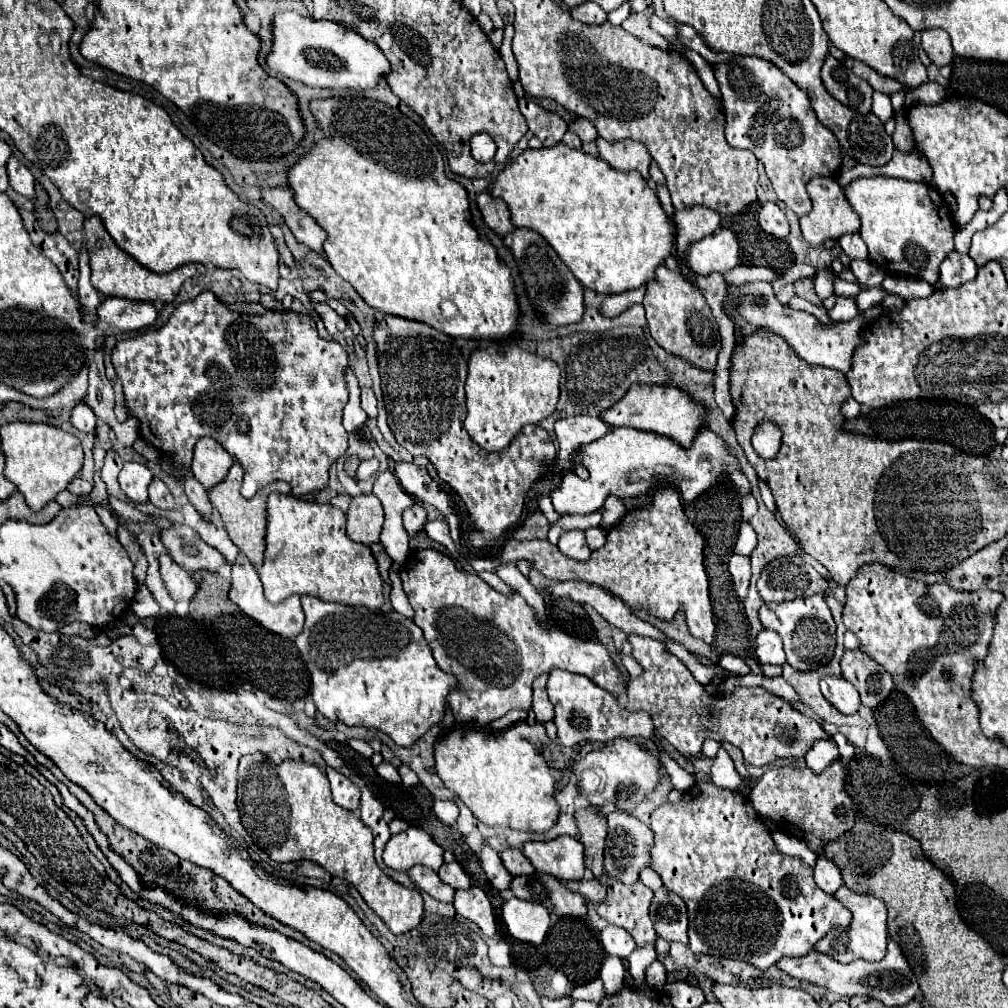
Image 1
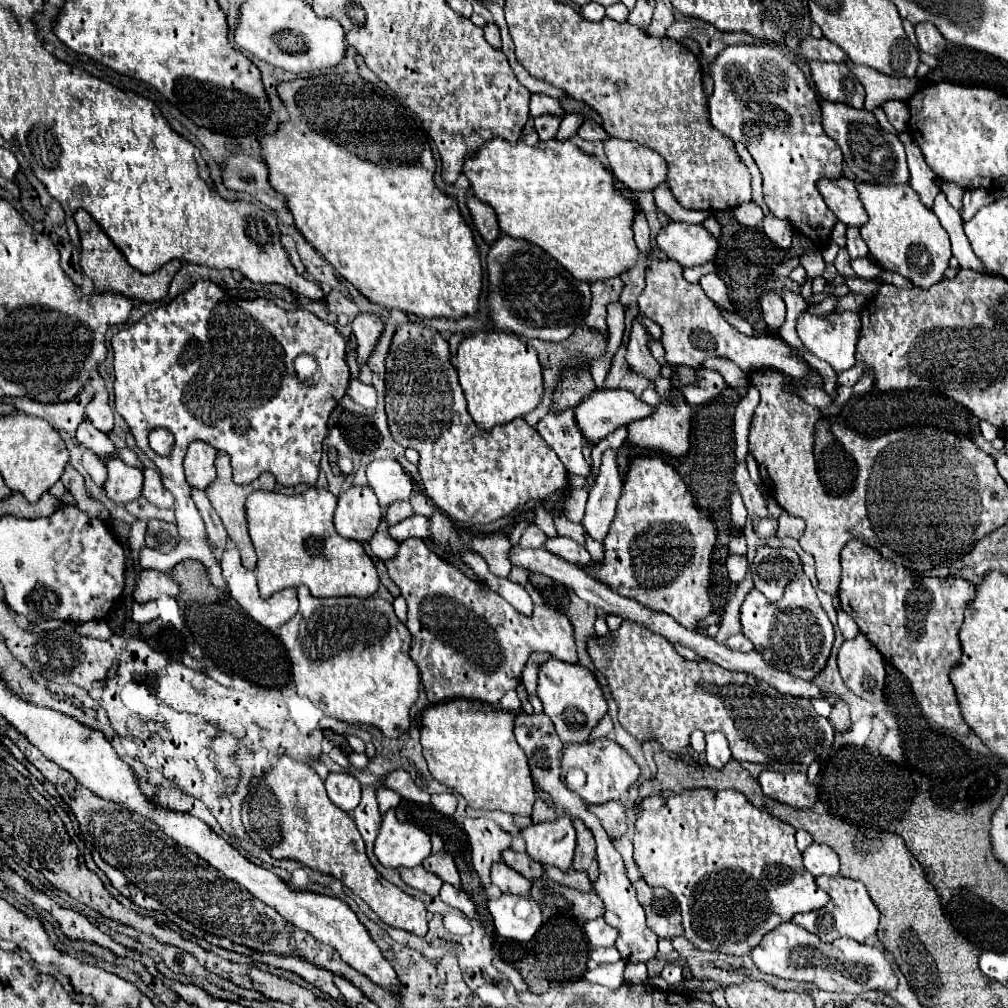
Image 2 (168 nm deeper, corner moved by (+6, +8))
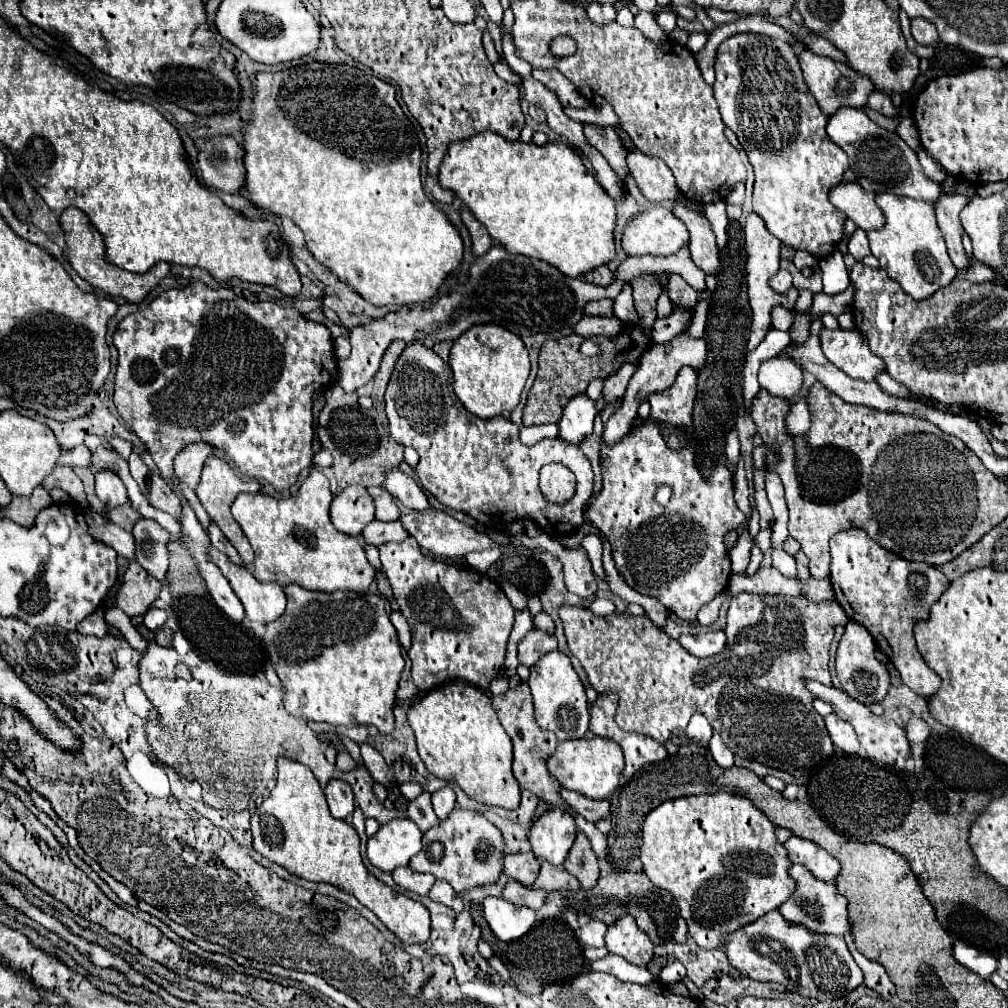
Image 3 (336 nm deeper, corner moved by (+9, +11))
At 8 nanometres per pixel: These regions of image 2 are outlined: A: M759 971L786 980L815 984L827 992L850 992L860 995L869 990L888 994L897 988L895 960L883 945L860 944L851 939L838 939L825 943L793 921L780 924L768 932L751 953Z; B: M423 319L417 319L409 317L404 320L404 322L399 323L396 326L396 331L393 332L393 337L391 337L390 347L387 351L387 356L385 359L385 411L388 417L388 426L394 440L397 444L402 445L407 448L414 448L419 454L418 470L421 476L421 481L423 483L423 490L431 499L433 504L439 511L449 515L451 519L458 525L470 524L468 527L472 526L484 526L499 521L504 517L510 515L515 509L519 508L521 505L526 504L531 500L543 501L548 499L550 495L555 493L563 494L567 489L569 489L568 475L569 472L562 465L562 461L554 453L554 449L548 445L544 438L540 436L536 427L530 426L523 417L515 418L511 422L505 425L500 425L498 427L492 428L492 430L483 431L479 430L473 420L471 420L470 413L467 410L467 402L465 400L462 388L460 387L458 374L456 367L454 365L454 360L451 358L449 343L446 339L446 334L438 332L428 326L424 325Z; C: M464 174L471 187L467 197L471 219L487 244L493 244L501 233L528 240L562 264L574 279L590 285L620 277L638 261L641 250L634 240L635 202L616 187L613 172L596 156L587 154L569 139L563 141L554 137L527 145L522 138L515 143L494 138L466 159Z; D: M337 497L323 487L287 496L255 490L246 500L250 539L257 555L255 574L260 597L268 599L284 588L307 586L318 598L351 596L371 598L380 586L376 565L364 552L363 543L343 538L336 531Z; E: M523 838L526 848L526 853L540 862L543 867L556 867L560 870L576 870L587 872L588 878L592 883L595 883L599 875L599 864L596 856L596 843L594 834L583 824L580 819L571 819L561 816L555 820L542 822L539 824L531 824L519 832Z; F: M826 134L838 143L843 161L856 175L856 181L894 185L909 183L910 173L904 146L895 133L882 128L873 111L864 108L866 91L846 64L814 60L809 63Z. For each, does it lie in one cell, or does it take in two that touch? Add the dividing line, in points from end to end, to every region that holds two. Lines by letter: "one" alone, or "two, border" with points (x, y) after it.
A: one
B: one
C: two, border (470, 193), (487, 203), (495, 211), (501, 232)
D: one
E: two, border (573, 819), (572, 825), (576, 835), (576, 843), (571, 863), (572, 868)
F: two, border (818, 96), (829, 101), (842, 101), (853, 107), (862, 107)

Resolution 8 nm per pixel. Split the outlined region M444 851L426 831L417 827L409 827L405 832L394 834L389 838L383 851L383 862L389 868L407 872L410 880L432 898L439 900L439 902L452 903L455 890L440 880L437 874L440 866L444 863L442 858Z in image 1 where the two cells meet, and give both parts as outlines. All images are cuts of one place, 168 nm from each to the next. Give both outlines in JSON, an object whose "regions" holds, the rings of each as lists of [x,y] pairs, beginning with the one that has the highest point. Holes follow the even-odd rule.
{"regions":[[[[409,827],[405,832],[389,838],[383,851],[383,862],[389,868],[407,872],[412,866],[422,865],[437,872],[444,863],[442,847],[426,831]]],[[[422,865],[412,866],[407,870],[408,876],[420,890],[427,892],[439,902],[452,903],[455,890],[443,880],[440,880],[437,872]]]]}

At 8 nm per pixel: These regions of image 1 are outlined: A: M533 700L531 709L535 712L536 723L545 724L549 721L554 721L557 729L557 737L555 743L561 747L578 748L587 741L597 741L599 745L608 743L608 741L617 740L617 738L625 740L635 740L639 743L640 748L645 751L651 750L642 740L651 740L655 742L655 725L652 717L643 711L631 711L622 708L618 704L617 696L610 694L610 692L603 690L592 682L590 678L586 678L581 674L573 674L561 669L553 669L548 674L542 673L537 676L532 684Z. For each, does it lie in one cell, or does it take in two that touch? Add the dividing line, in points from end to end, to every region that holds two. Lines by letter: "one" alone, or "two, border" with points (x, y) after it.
A: two, border (548, 674), (545, 687), (547, 697), (553, 708), (553, 720)

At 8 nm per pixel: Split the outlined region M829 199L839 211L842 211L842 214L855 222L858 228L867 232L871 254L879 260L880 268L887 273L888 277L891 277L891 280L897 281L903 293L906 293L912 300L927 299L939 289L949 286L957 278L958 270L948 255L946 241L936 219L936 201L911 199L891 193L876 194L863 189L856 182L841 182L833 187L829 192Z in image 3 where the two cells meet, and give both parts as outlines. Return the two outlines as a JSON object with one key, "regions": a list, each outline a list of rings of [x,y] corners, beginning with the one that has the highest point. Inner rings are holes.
{"regions":[[[[841,182],[831,189],[829,199],[865,232],[882,229],[885,225],[886,217],[876,202],[876,193],[863,189],[859,183]]],[[[880,193],[876,194],[876,202],[880,205],[881,210],[883,210],[886,222],[882,229],[866,232],[871,254],[879,260],[880,268],[887,273],[888,277],[891,277],[891,280],[899,283],[903,293],[906,293],[915,301],[927,299],[927,297],[931,297],[939,289],[949,286],[957,278],[958,270],[948,255],[946,241],[936,219],[936,201],[911,199],[891,193]]]]}

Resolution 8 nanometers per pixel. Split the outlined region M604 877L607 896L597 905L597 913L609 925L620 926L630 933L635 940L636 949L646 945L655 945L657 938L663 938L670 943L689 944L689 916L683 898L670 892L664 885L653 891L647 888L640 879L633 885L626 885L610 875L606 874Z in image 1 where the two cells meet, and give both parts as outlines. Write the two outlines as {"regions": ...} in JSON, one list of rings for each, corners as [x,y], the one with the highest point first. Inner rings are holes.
{"regions":[[[[606,874],[604,877],[606,878],[607,896],[596,907],[600,918],[606,920],[609,925],[620,926],[630,933],[630,936],[635,940],[636,949],[646,945],[655,945],[659,936],[649,915],[653,890],[647,888],[640,879],[636,880],[633,885],[626,885],[620,880],[613,879],[610,875]]],[[[663,885],[653,891],[649,915],[659,938],[670,943],[689,944],[689,916],[683,898],[670,892]]]]}

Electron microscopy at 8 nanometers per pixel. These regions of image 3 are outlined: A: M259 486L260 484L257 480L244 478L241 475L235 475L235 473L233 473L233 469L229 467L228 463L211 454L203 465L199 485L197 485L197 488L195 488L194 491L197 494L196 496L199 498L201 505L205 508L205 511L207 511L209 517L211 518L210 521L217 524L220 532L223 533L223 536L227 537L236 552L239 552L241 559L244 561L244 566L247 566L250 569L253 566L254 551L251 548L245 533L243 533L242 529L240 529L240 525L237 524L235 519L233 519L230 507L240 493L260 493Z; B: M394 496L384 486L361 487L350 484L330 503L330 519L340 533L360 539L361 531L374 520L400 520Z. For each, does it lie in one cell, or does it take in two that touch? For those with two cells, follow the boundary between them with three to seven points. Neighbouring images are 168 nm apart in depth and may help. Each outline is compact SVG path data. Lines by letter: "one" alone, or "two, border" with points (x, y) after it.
A: one
B: two, border (366, 488), (374, 506), (375, 519)

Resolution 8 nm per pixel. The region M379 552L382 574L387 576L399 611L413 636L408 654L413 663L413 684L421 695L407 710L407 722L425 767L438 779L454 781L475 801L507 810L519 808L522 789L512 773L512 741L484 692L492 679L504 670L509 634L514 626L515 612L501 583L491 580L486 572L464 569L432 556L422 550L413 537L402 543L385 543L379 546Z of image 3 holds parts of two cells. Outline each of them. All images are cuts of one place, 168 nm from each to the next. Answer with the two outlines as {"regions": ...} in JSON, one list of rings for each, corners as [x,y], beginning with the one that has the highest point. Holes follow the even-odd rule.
{"regions":[[[[413,537],[402,543],[385,543],[379,546],[382,574],[387,576],[399,611],[409,624],[412,644],[408,650],[411,659],[413,684],[420,693],[453,680],[463,680],[474,687],[486,690],[494,677],[504,670],[506,648],[514,626],[515,612],[503,592],[501,583],[491,580],[486,572],[464,569],[438,559],[425,552]]],[[[453,680],[444,683],[444,685],[440,685],[439,687],[435,687],[435,689],[431,689],[431,691],[419,695],[416,702],[414,702],[414,704],[412,704],[407,710],[407,722],[409,722],[409,726],[414,733],[418,753],[423,760],[425,767],[427,767],[429,773],[432,773],[434,777],[443,779],[447,782],[454,781],[471,799],[479,801],[485,805],[497,805],[507,810],[515,810],[519,808],[522,789],[519,787],[519,784],[517,784],[515,776],[513,776],[512,773],[512,741],[511,738],[507,736],[504,727],[501,726],[497,713],[492,709],[491,699],[484,690],[479,687],[474,687],[471,683],[467,683],[463,680]]]]}

